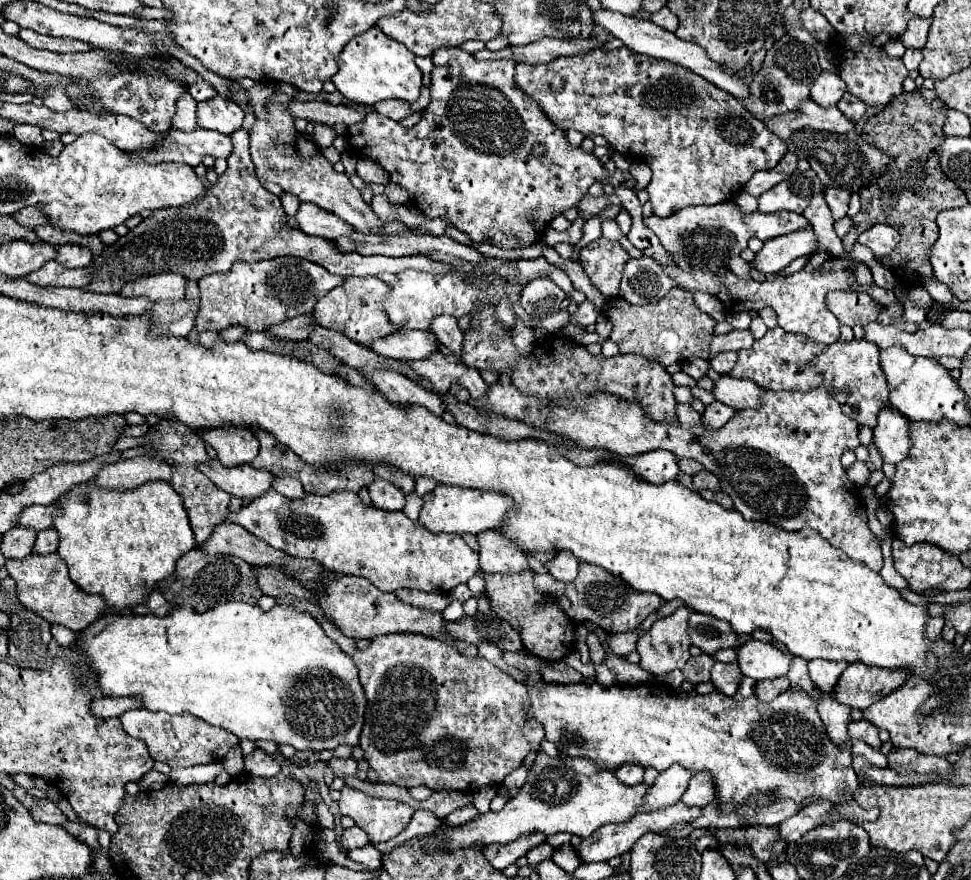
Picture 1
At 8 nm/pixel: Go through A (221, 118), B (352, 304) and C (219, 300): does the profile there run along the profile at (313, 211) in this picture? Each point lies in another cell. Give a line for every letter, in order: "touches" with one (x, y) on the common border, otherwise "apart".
A: apart
B: apart
C: apart

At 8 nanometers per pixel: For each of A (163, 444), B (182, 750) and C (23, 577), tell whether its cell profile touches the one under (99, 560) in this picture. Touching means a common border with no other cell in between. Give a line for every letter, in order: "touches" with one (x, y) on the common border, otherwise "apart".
A: touches (186, 512)
B: apart
C: touches (78, 585)

